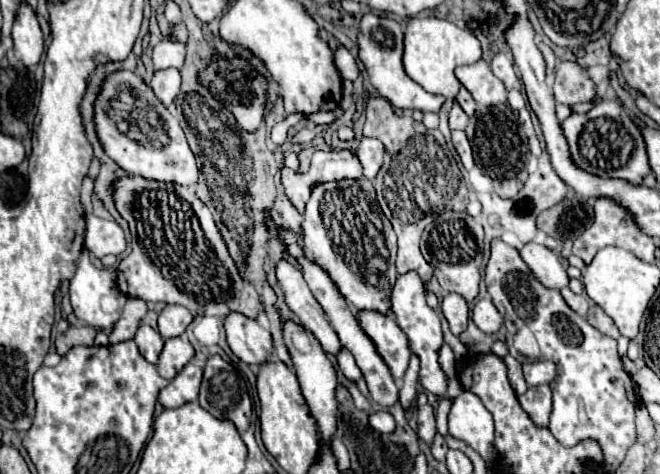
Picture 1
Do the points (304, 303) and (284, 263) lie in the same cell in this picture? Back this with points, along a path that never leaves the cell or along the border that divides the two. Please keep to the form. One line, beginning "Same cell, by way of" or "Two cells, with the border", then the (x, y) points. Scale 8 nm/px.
Same cell, by way of (292, 283)

